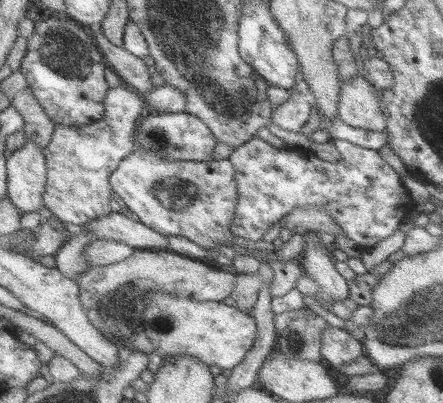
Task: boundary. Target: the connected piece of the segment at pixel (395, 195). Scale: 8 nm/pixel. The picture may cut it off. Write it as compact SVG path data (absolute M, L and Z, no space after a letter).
M253 137L232 149L228 161L234 167L234 187L238 194L229 222L233 236L244 240L262 239L262 235L292 210L313 207L324 212L338 224L348 240L357 246L369 246L384 240L414 208L407 191L396 174L377 151L346 144L346 162L325 162L312 154L293 152L286 147L278 150Z

